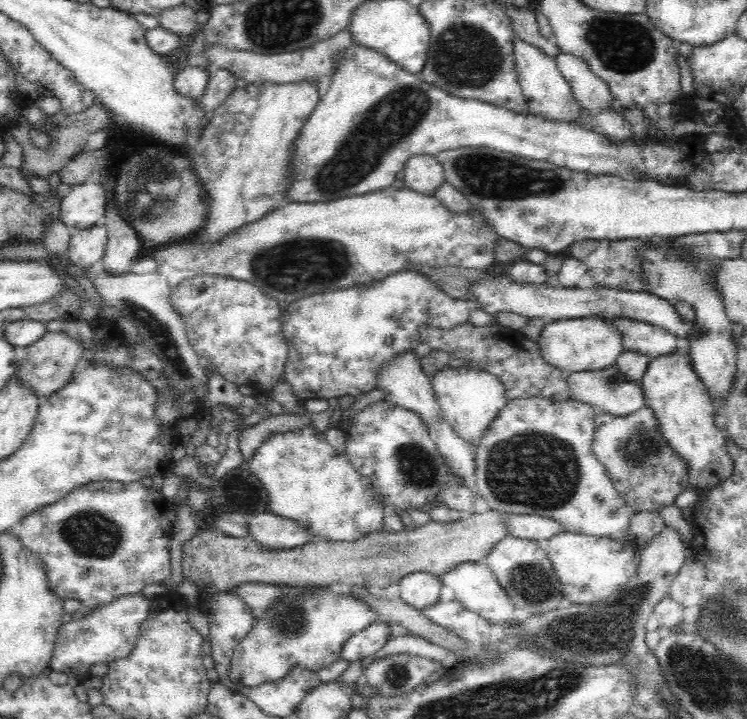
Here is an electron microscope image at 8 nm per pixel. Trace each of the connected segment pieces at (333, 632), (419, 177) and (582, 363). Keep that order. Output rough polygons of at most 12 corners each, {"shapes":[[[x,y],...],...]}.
{"shapes":[[[329,586],[273,604],[233,653],[257,687],[318,672],[380,617]],[[411,156],[404,186],[432,195],[445,182],[435,156]],[[590,317],[547,322],[536,344],[570,374],[608,368],[620,331]]]}

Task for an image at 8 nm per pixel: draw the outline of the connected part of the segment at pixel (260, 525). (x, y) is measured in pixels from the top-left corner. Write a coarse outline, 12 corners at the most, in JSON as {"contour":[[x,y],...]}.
{"contour":[[275,514],[248,520],[250,538],[286,550],[312,540],[310,529]]}

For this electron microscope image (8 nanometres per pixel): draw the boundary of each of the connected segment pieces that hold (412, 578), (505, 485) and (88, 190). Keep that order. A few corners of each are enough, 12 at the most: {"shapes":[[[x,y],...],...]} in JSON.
{"shapes":[[[412,572],[398,582],[401,600],[422,612],[440,601],[441,580]],[[509,400],[475,450],[502,514],[630,544],[597,411]],[[102,183],[71,187],[59,218],[78,230],[101,223],[106,212]]]}

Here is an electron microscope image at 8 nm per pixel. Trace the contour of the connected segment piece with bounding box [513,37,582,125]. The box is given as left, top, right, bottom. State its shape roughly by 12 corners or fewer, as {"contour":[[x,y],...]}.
{"contour":[[513,40],[527,114],[580,125],[554,56]]}

